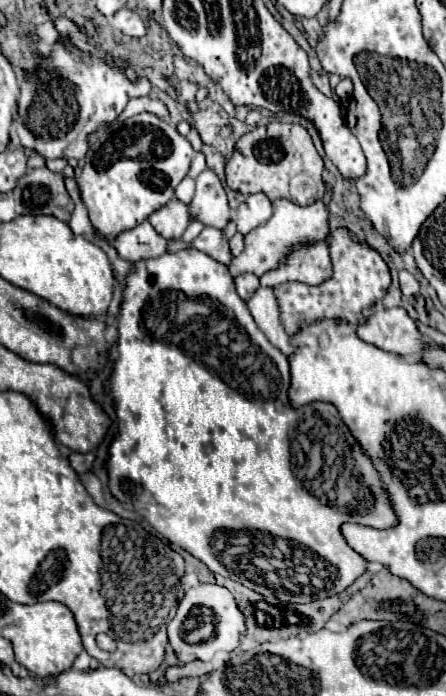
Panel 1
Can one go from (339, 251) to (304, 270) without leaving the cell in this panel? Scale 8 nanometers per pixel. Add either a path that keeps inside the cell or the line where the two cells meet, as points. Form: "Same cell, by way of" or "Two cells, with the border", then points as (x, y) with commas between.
Two cells, with the border (273, 288), (278, 284), (293, 281), (317, 286), (330, 278), (332, 275), (332, 263), (328, 246)

